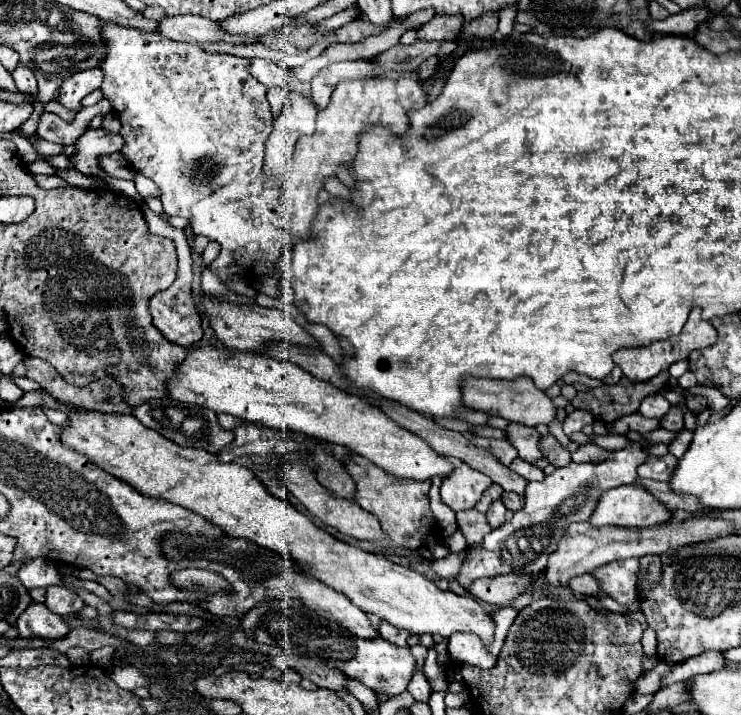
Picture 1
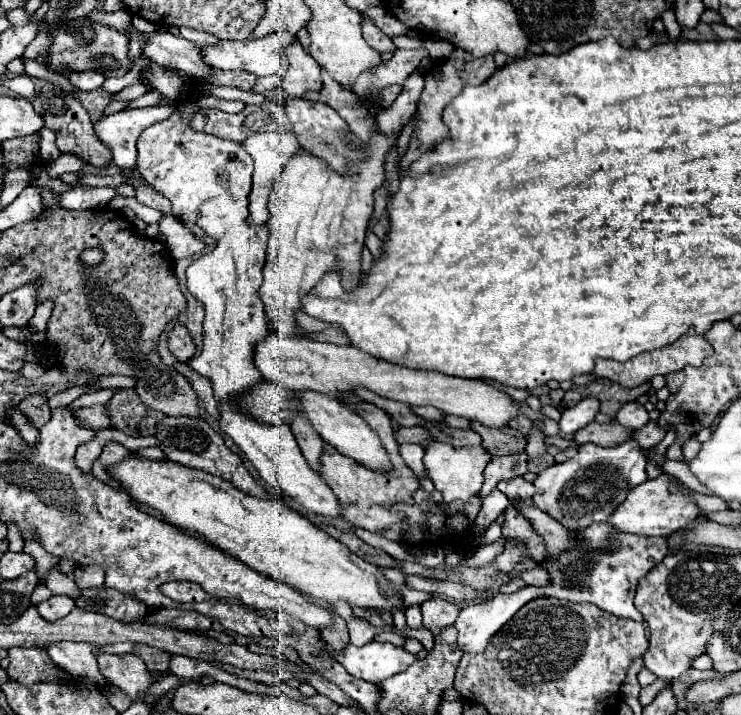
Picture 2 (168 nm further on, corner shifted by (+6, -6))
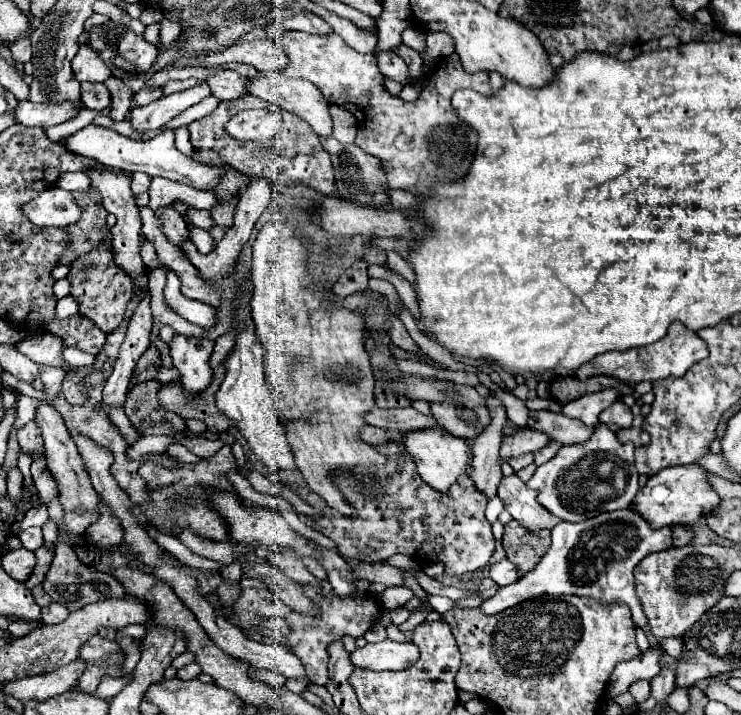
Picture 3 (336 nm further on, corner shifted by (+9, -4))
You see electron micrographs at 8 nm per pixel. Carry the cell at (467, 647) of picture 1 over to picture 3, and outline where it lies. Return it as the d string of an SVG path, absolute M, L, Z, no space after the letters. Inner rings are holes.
M616 510L598 514L582 524L560 522L552 528L552 546L540 560L540 564L522 576L518 582L508 584L496 592L494 598L488 598L480 604L482 614L500 614L510 606L516 606L524 600L540 596L590 596L602 604L622 602L630 608L632 620L636 626L644 628L648 624L642 606L634 592L634 566L652 552L662 552L672 546L672 530L666 526L662 530L652 530L646 520L636 516L630 510Z

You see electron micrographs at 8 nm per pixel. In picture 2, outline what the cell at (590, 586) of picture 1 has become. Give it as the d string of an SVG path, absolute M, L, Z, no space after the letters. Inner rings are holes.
M537 566L537 568L531 568L531 570L523 570L519 574L519 578L525 582L525 584L531 584L531 586L537 586L537 584L547 584L547 572Z

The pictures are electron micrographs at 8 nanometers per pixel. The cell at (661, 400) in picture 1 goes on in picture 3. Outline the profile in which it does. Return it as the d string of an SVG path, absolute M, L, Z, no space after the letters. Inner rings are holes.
M622 400L610 404L610 406L600 414L600 422L604 422L604 424L616 424L616 426L620 426L620 428L630 428L630 426L632 426L632 418L634 418L634 416L632 416L630 408L628 408Z

